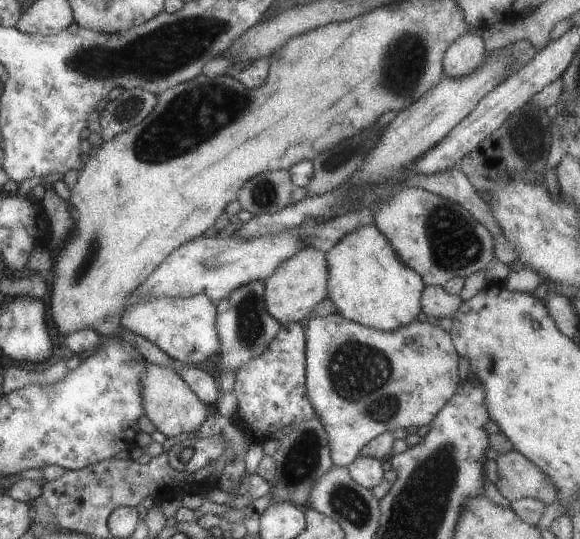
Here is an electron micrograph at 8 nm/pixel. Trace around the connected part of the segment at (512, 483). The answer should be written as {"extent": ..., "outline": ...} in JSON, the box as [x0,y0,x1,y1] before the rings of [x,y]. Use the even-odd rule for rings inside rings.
{"extent":[494,450,556,506],"outline":[[[511,450],[499,454],[495,462],[498,472],[494,485],[507,501],[533,498],[544,506],[554,501],[556,491],[548,477],[520,453]]]}

